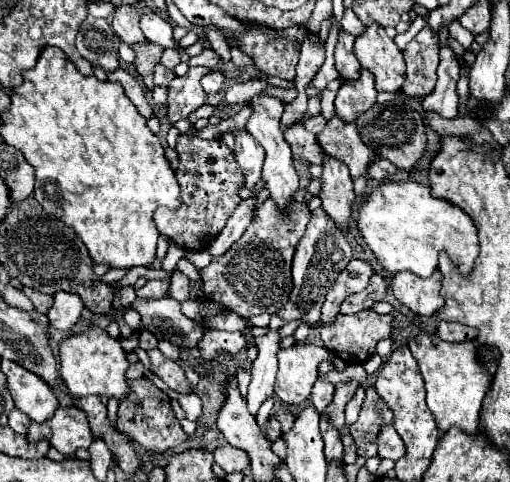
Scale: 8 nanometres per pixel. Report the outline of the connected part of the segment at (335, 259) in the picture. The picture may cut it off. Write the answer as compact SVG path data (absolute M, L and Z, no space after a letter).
M317 209L311 213L311 221L305 229L305 235L297 243L295 257L293 257L293 291L289 295L289 301L279 311L279 317L289 321L307 321L317 323L321 317L321 305L325 301L327 289L335 283L335 277L347 267L351 261L351 247L339 227L333 223L333 219L325 213L325 209Z

